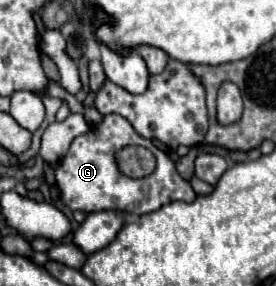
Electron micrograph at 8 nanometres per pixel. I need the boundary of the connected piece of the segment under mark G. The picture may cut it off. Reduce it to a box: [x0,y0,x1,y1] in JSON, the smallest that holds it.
[56,114,196,214]

